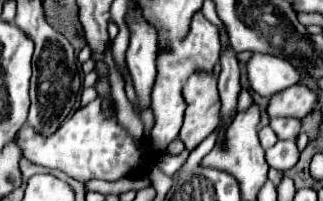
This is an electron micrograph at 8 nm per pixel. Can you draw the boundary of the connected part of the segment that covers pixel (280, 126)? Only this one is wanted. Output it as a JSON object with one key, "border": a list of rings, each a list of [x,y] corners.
{"border":[[[276,117],[270,121],[270,127],[274,129],[274,133],[278,135],[278,139],[292,139],[296,141],[300,129],[302,129],[302,121],[300,119],[282,119],[282,117]]]}

